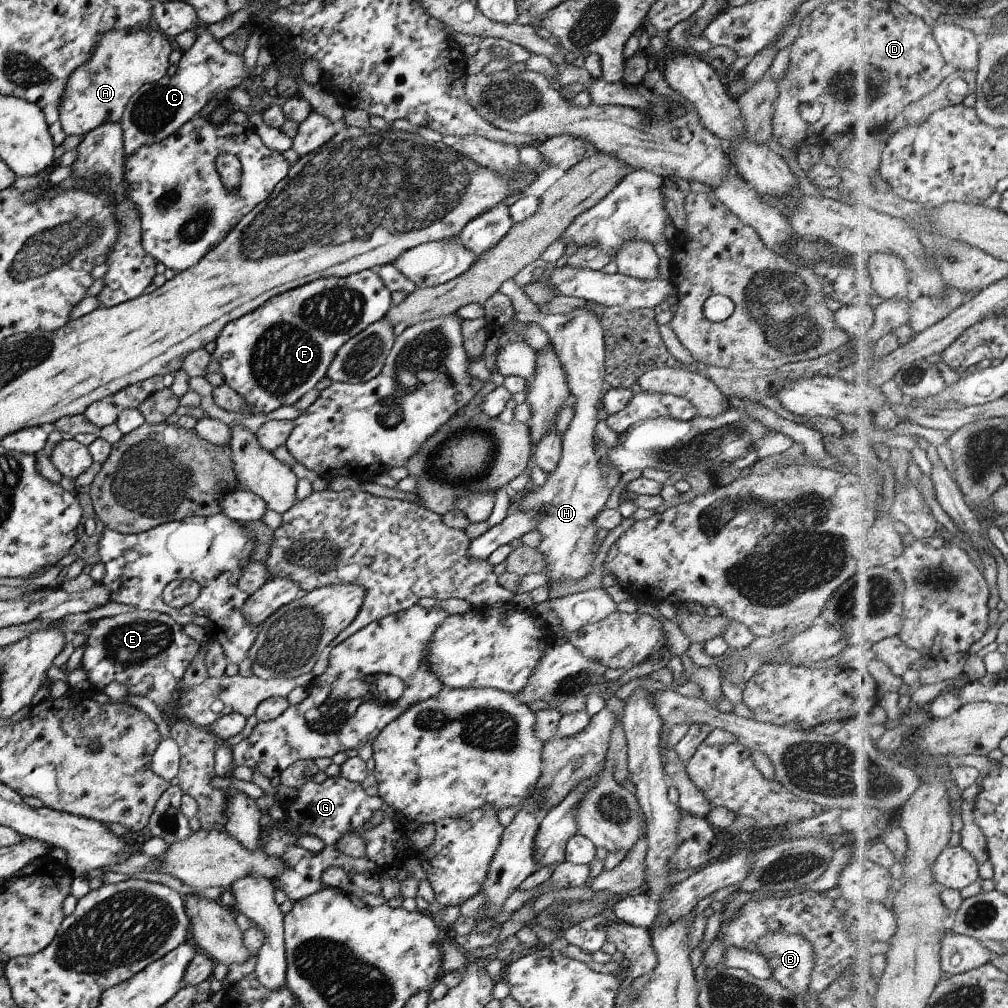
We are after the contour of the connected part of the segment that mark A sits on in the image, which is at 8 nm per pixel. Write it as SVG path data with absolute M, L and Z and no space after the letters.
M149 26L145 29L133 27L132 29L111 29L100 34L93 50L89 53L81 66L72 70L65 81L58 106L58 119L63 134L66 136L83 137L85 133L101 126L103 123L119 123L129 97L145 83L154 83L166 74L167 57L171 54L174 45L172 40L166 38L159 30Z

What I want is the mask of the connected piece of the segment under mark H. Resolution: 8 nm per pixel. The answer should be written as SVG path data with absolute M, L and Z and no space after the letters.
M513 279L502 282L498 292L511 301L517 322L536 323L547 333L552 349L564 370L566 385L571 394L569 401L574 412L560 440L561 450L556 469L546 476L540 487L534 487L524 497L516 496L509 502L509 510L515 512L531 509L536 514L538 523L535 529L542 536L537 549L541 549L546 562L546 570L543 573L550 578L548 586L564 580L581 582L581 579L592 571L591 561L598 549L593 537L599 529L592 523L592 518L604 508L603 504L610 494L605 487L605 478L601 476L598 468L596 438L593 433L597 422L596 406L605 391L601 384L606 383L607 378L603 370L602 328L594 310L585 307L557 314L539 312L537 306L524 294L522 287L513 283Z

